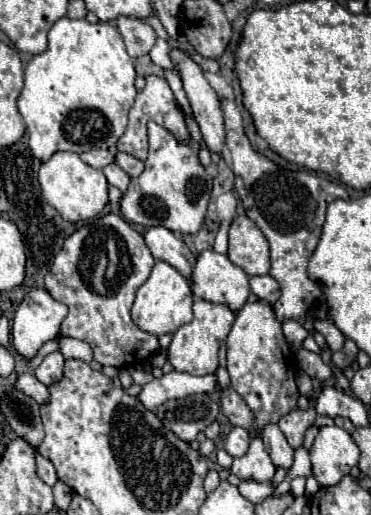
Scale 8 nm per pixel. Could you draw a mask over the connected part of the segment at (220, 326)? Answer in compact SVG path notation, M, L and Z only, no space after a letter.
M199 299L193 305L193 315L195 315L195 319L191 323L181 325L175 331L173 341L169 345L167 359L175 367L175 371L187 371L187 373L193 373L193 375L215 373L217 371L219 347L231 331L231 325L235 321L235 313L223 303L209 303L209 301Z

